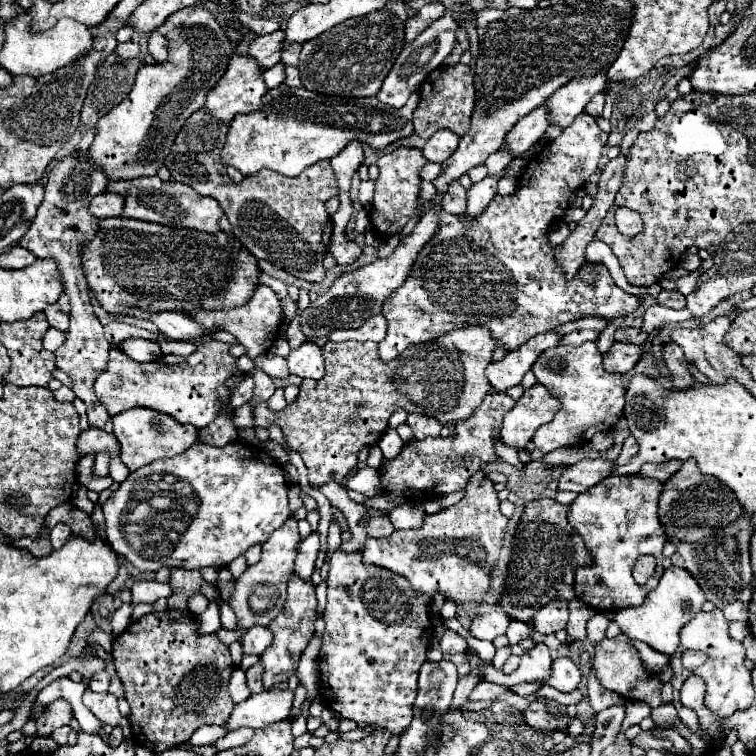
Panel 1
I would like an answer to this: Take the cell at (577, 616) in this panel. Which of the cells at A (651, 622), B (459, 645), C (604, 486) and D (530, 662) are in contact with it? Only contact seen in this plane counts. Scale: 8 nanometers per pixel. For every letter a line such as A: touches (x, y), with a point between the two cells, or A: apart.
A: apart
B: apart
C: touches (586, 603)
D: apart

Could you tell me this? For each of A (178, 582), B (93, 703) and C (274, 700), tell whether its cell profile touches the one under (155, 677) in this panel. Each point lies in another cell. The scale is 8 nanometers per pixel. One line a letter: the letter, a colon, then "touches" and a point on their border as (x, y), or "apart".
A: touches (177, 609)
B: touches (130, 726)
C: touches (229, 715)

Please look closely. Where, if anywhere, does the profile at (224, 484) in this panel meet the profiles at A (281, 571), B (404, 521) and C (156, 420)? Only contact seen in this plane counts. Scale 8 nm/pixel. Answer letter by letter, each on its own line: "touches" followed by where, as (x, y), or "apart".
A: touches (276, 529)
B: apart
C: touches (163, 458)

